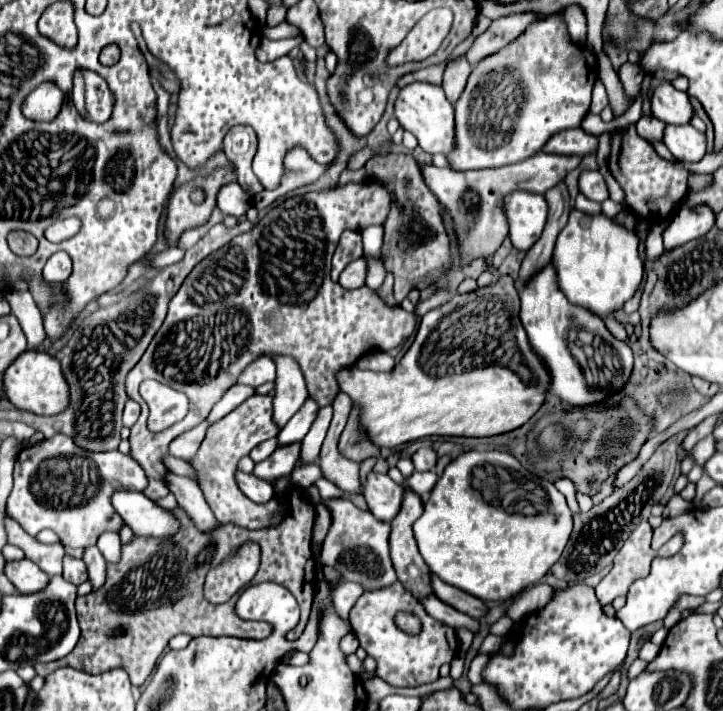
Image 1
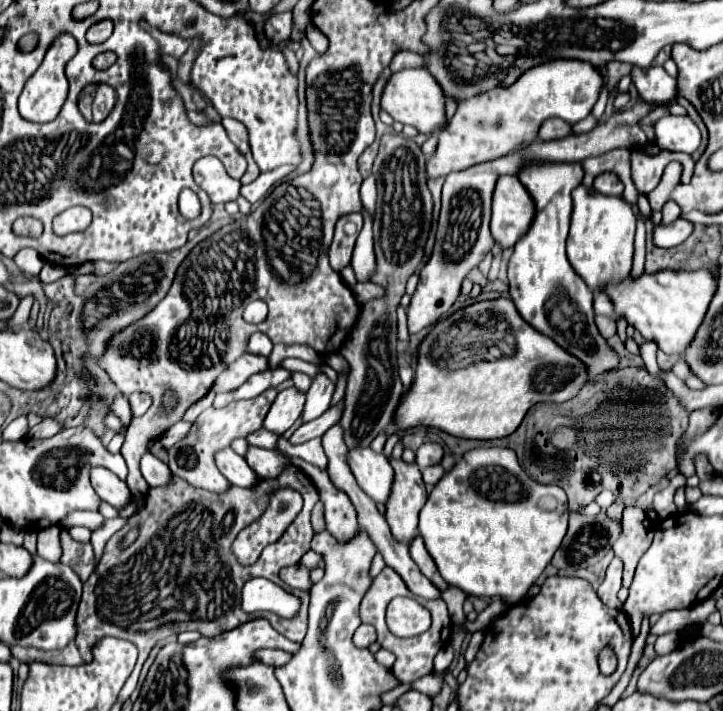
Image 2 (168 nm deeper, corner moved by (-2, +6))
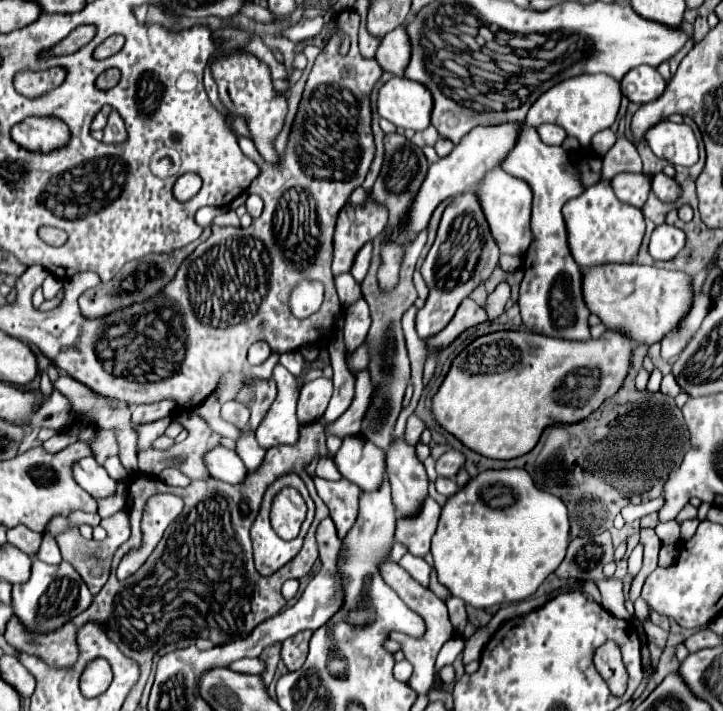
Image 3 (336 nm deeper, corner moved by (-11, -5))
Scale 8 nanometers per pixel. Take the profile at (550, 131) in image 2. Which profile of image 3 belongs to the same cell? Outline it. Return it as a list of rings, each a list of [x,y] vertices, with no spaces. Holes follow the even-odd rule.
[[[547,123],[539,125],[537,133],[539,133],[539,137],[541,137],[541,141],[545,145],[561,145],[565,141],[565,137],[567,137],[565,131],[559,125],[547,125]]]

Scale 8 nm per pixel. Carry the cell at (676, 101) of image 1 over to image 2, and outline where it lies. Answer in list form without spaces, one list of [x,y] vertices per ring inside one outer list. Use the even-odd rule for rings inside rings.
[[[634,66],[632,82],[636,84],[640,96],[650,104],[670,106],[678,98],[676,78],[668,76],[662,66],[652,66],[650,70],[644,70],[644,72],[638,66]]]

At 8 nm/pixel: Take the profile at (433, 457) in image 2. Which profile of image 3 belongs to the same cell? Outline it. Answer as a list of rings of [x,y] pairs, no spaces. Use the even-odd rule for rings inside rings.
[[[449,449],[437,459],[437,473],[439,477],[455,477],[457,471],[463,467],[465,455],[457,449]]]

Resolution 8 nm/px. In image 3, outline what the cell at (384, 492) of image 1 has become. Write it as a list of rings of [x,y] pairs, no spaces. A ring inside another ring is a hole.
[[[359,435],[345,437],[333,461],[339,473],[361,491],[371,491],[383,483],[385,453],[371,441],[359,439]]]

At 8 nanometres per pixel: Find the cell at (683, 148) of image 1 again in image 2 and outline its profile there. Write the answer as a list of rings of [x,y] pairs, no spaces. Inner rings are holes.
[[[664,116],[654,124],[656,144],[662,150],[694,154],[700,146],[700,130],[688,116]]]

